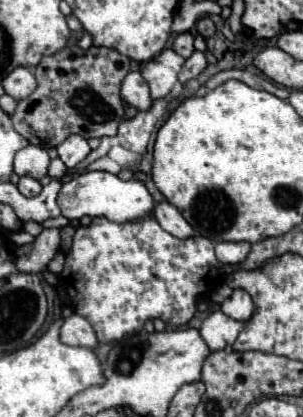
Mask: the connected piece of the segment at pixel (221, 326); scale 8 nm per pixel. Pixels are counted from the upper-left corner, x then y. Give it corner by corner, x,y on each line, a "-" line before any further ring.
211,312
211,314
203,320
199,332
201,332
201,338
211,346
211,350
223,350
227,344
233,344
233,342
235,342
235,338
239,336
239,332
243,330
245,324
247,324
247,322
237,322
237,320
229,318
229,316
223,314
223,312

